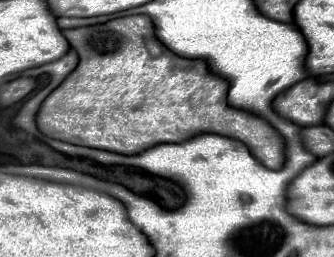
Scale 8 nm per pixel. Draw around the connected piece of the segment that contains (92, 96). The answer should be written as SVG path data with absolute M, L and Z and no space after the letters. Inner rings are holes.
M122 16L106 24L62 30L62 34L68 40L70 48L78 52L80 60L78 66L66 76L66 80L56 90L52 90L52 94L48 94L48 98L40 104L40 110L36 114L36 126L44 136L116 154L138 154L162 142L184 142L198 134L220 134L244 142L254 154L254 158L266 168L282 168L282 136L262 118L228 106L228 84L224 90L224 80L210 74L204 60L180 58L174 56L168 48L164 48L154 36L154 26L148 16Z

